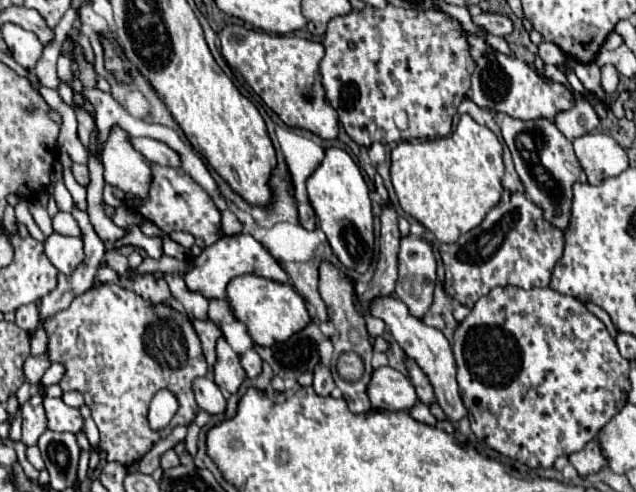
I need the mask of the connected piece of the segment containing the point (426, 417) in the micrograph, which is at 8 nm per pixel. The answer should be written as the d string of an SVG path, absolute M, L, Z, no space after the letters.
M416 402L416 404L408 410L408 414L410 414L412 418L416 418L418 422L426 422L426 424L430 424L430 426L436 424L436 418L432 416L430 408L428 408L426 404L422 404L422 402Z

